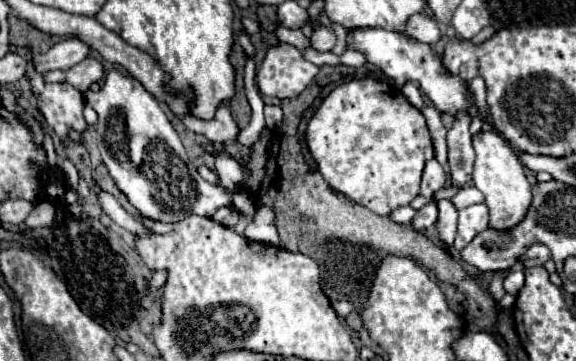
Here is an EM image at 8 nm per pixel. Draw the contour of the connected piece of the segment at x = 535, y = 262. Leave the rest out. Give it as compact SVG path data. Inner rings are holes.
M533 244L533 246L521 256L521 264L523 264L525 268L543 266L549 258L551 258L551 252L549 252L547 246L543 246L543 244Z

